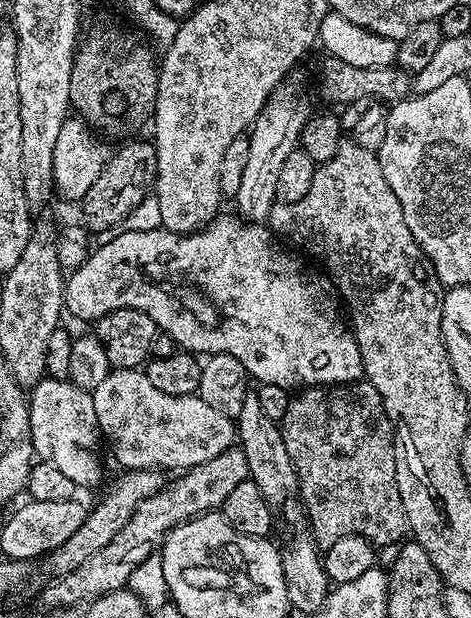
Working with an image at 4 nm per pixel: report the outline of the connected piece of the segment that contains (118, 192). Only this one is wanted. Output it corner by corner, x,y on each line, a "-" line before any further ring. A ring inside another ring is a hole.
138,139
127,140
119,144
122,145
119,149
113,150
104,171
100,171
100,179
96,179
96,183
92,183
92,187
88,187
88,191
82,197
80,221
91,234
97,235
105,229
117,230
125,222
126,216
136,207
140,207
143,199
153,190
154,176
158,174
153,140
134,140

